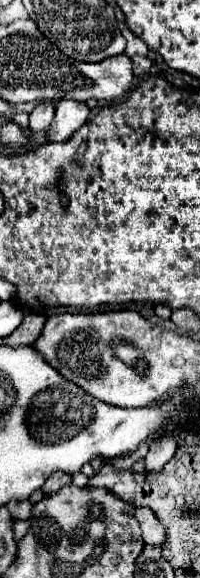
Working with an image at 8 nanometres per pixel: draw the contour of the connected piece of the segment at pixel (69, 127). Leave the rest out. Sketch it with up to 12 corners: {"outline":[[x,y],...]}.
{"outline":[[56,103],[46,141],[64,143],[88,121],[88,105]]}

